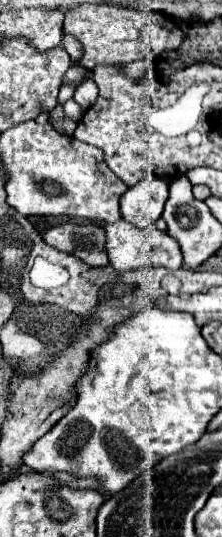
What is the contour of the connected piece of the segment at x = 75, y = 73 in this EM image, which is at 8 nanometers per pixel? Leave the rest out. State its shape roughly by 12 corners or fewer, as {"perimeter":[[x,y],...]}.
{"perimeter":[[71,66],[63,82],[83,84],[91,78],[91,70]]}

